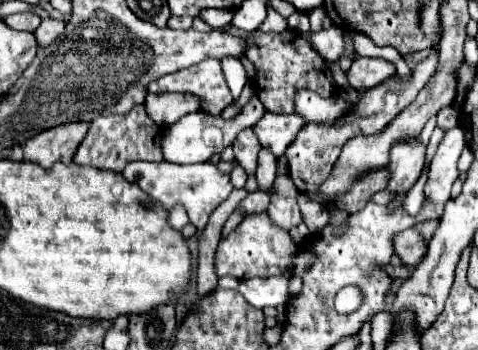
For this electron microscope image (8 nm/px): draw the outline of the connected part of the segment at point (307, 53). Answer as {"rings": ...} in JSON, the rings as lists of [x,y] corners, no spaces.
{"rings":[[[235,25],[221,27],[223,33],[241,37],[247,41],[245,57],[255,65],[255,87],[257,95],[263,101],[267,111],[273,113],[293,113],[293,95],[297,89],[311,89],[321,97],[333,95],[333,81],[327,71],[327,63],[319,57],[317,51],[311,49],[311,45],[295,31],[287,29],[283,33],[263,33],[261,29],[245,33],[243,29],[237,29]]]}

